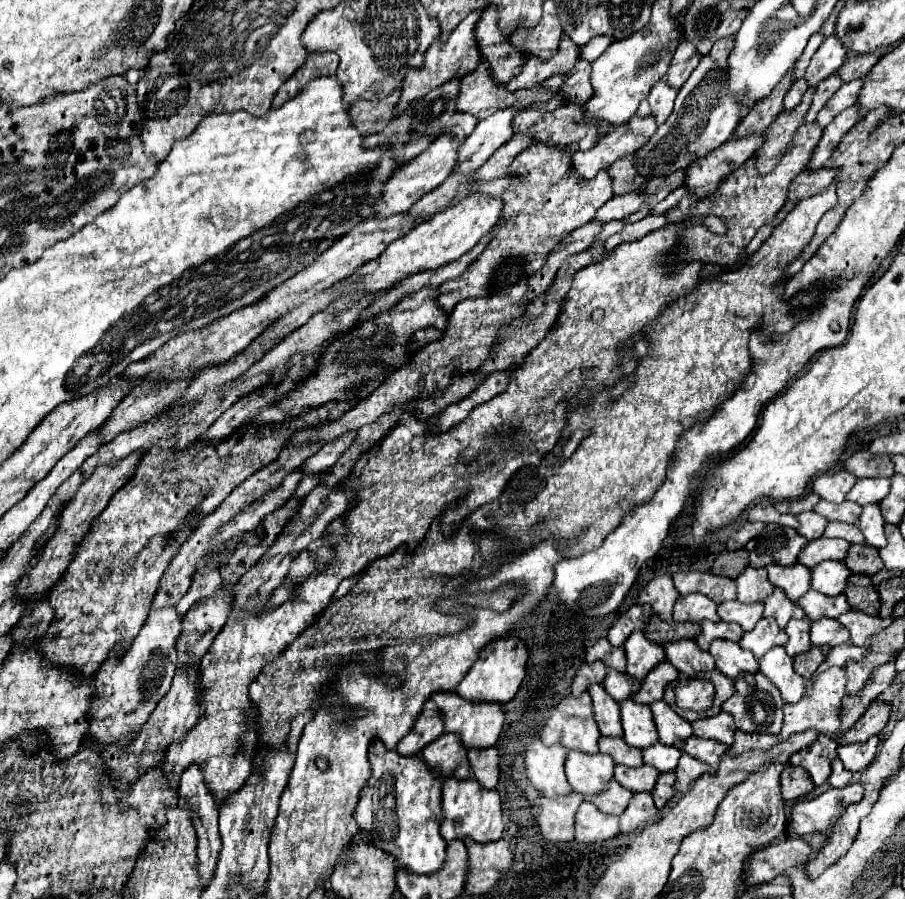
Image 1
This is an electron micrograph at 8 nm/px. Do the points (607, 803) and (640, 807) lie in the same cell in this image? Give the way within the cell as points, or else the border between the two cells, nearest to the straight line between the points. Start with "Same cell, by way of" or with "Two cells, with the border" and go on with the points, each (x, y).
Two cells, with the border (619, 816), (623, 815), (624, 811), (627, 811), (628, 805), (631, 803), (634, 793)

